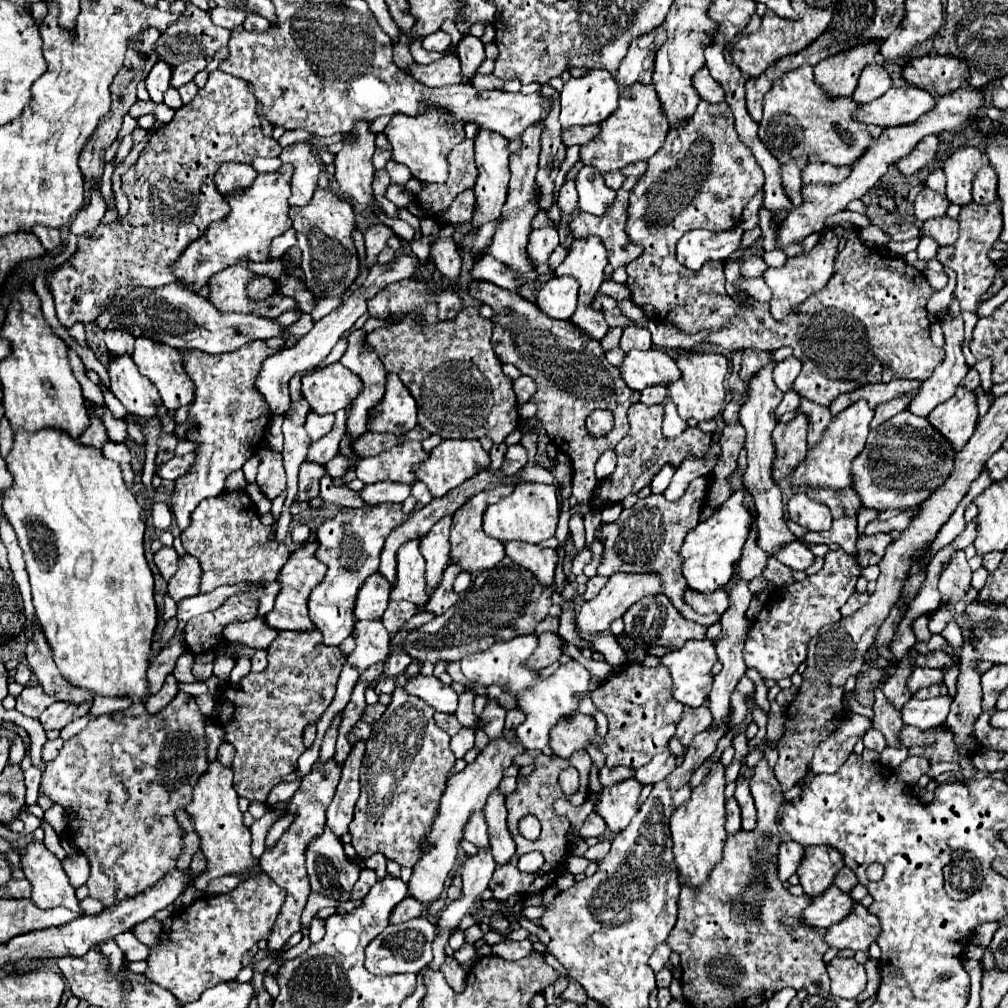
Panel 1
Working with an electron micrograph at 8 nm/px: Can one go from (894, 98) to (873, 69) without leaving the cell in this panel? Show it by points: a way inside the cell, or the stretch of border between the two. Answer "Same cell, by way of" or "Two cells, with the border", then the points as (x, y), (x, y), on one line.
Two cells, with the border (859, 105), (873, 102), (876, 98), (881, 98), (882, 94), (885, 94), (893, 87)

